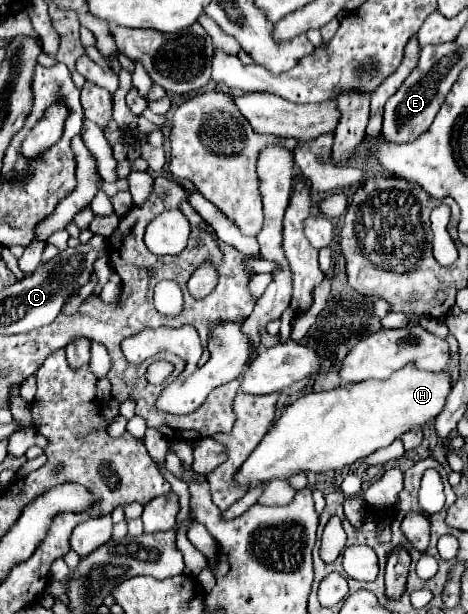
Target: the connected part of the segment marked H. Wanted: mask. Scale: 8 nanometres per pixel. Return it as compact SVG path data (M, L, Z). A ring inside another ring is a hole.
M407 364L387 380L365 380L327 392L305 394L285 408L281 418L235 472L235 486L265 486L301 472L329 472L349 466L389 446L415 426L435 420L443 412L449 392L451 380L445 372L431 374Z

